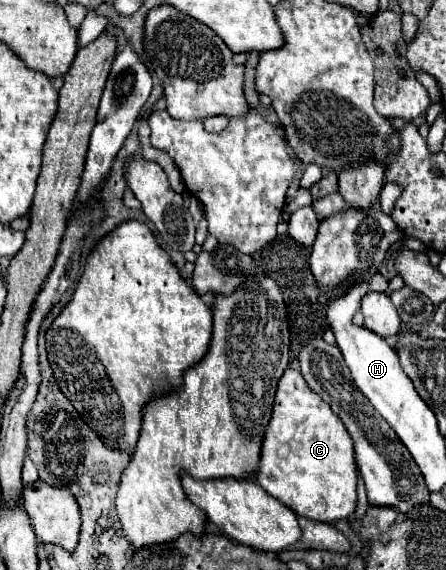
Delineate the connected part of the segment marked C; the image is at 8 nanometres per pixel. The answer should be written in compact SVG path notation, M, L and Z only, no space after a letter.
M286 369L276 389L272 417L264 431L258 469L252 481L288 505L298 517L322 523L348 519L356 511L356 461L352 439L342 421L308 389L302 373Z

